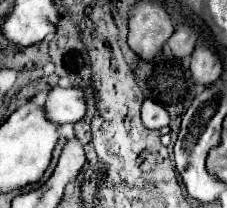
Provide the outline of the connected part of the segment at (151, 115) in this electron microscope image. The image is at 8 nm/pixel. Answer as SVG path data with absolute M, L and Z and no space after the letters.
M144 100L142 104L142 122L150 130L160 130L170 124L170 114L156 102Z

